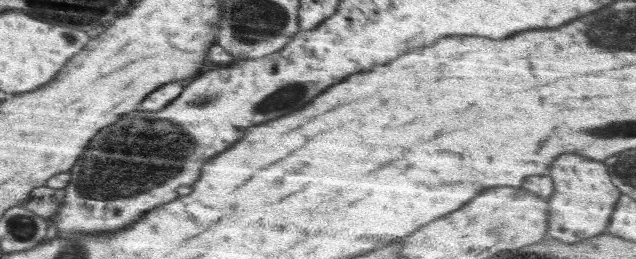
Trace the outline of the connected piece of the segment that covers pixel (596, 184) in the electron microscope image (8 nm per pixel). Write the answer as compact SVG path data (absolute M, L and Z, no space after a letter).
M560 155L550 169L554 193L548 199L548 235L562 243L578 243L582 239L606 231L620 191L610 183L610 175L602 161L590 161L580 155Z

